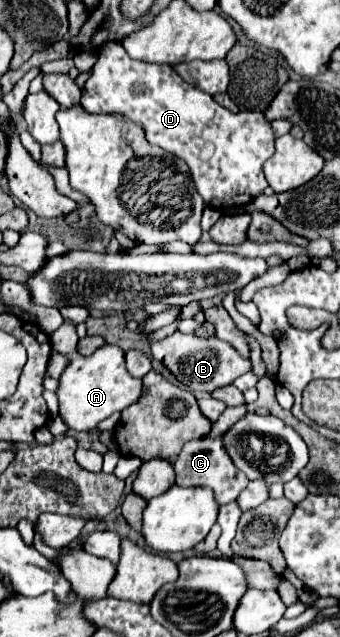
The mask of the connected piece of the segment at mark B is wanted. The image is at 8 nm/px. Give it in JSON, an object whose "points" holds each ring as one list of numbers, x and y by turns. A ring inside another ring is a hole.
{"points":[[175,330,163,340,151,342,151,354,155,360,163,362,181,384,185,384,193,392,213,392,217,388,229,386,233,384,235,378,251,370,251,360,243,358,229,342,219,340,217,336,199,338,199,336,183,334]]}

